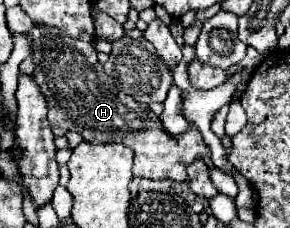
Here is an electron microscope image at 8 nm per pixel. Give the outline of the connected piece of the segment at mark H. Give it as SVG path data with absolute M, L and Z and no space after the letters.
M28 31L30 37L30 51L34 57L34 81L38 83L42 95L46 95L48 103L48 123L52 131L58 131L60 135L66 135L68 131L76 131L82 135L88 143L122 143L134 151L134 177L138 179L172 179L178 183L186 181L186 167L188 163L202 159L202 155L208 151L208 147L202 141L202 135L188 127L188 131L180 137L170 137L164 129L160 119L148 109L148 105L142 105L130 95L118 91L116 85L106 87L106 73L102 65L96 59L96 51L92 43L84 43L78 39L70 39L70 35L62 35L62 31Z

